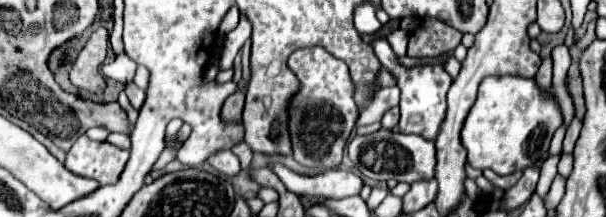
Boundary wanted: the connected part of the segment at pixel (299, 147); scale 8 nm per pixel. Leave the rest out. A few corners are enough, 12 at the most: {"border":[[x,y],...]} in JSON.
{"border":[[323,48],[289,56],[293,158],[341,164],[359,108],[349,68]]}

